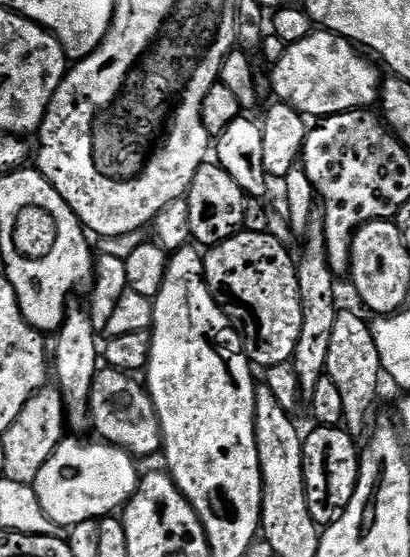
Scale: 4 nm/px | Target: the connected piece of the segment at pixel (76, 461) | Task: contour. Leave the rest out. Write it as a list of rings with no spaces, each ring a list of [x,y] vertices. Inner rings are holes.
[[[85,437],[73,438],[77,439],[65,439],[50,450],[32,482],[43,513],[60,525],[93,521],[124,508],[139,482],[134,456],[124,448],[104,441],[88,443],[81,439]]]

